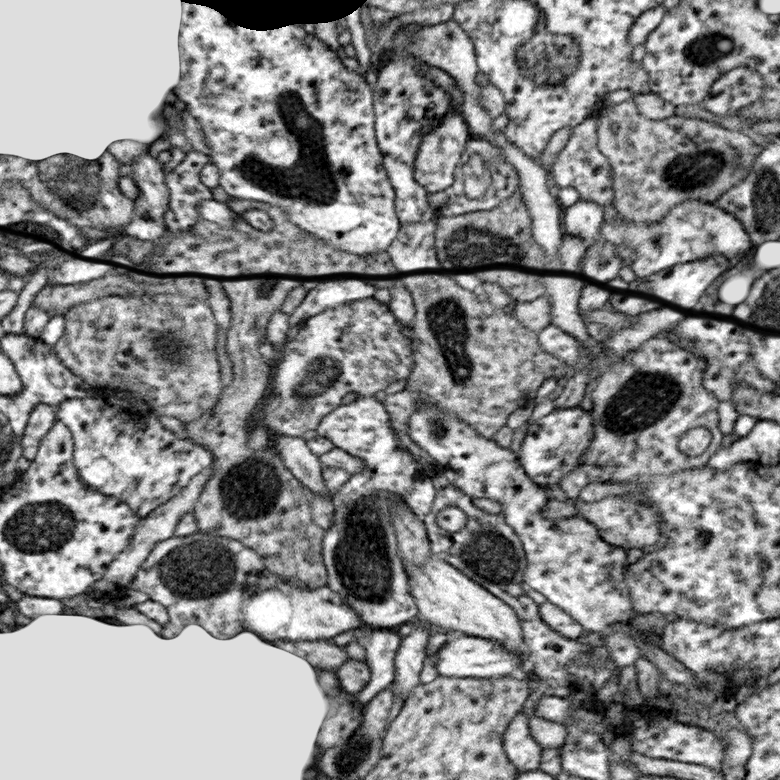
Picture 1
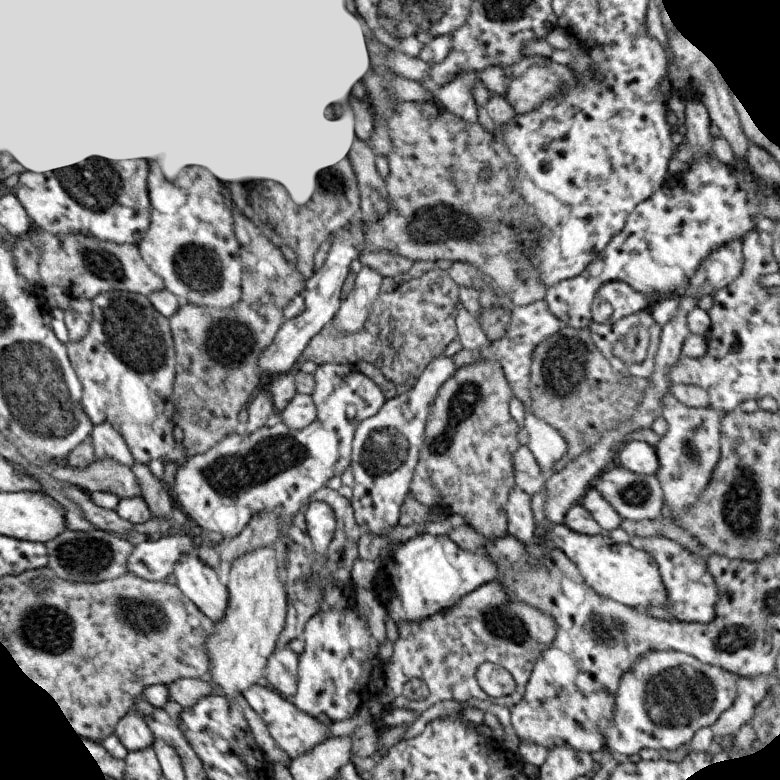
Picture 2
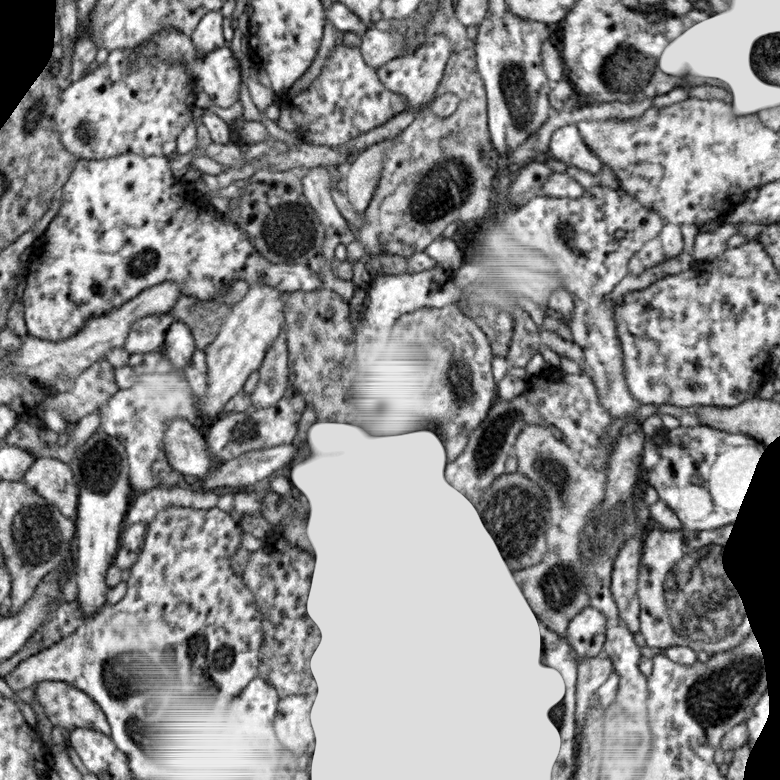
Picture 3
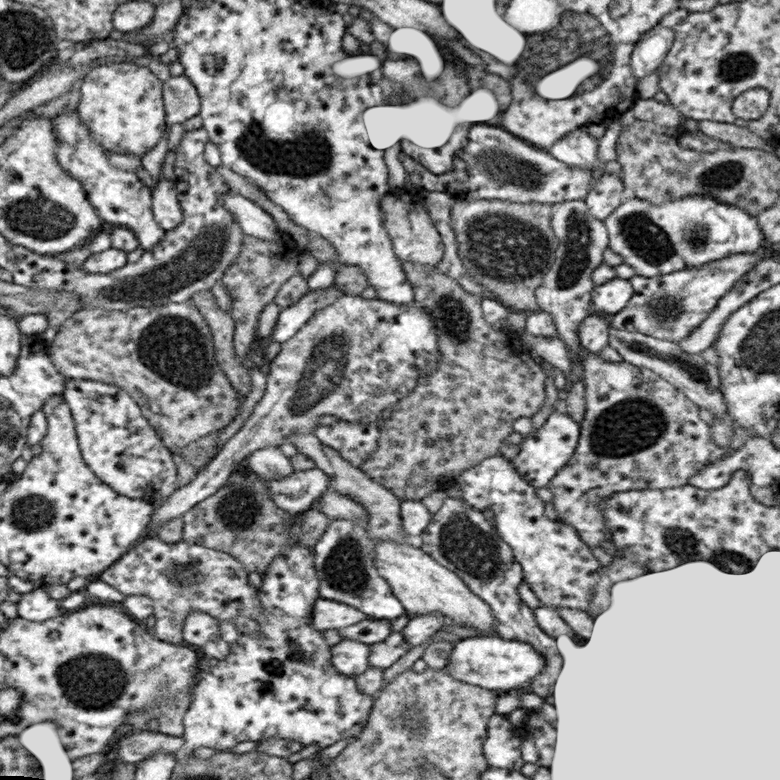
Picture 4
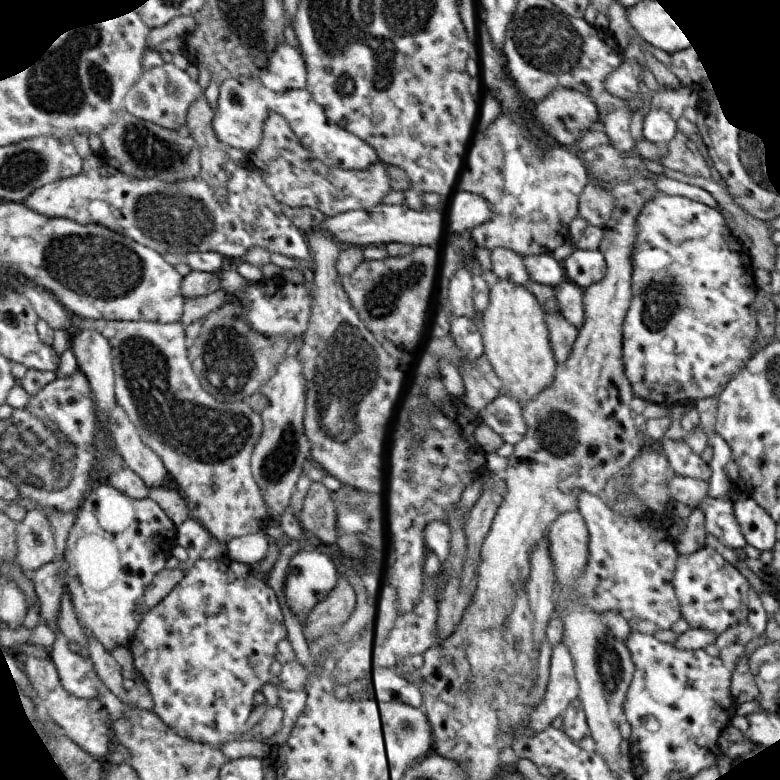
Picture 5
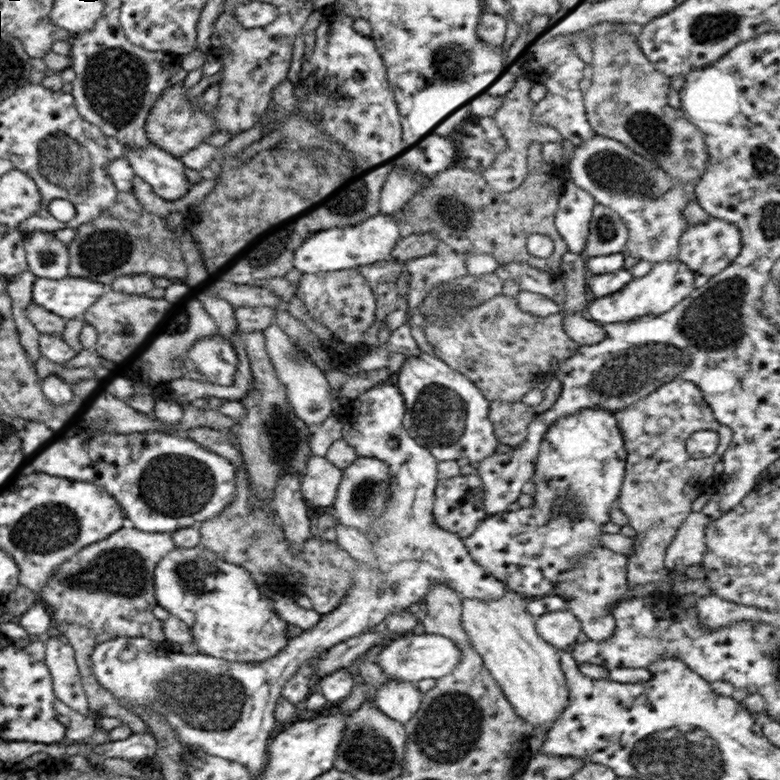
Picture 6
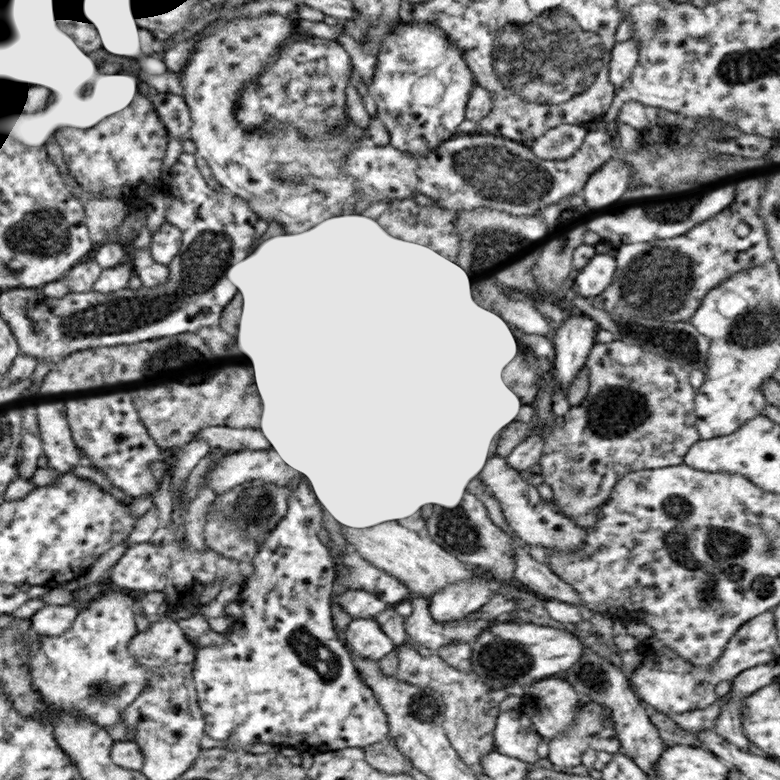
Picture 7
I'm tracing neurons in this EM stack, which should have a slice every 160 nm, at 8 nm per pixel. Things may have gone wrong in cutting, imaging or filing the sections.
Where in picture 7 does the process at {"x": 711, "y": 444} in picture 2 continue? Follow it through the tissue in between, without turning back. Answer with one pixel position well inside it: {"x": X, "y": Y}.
{"x": 560, "y": 144}

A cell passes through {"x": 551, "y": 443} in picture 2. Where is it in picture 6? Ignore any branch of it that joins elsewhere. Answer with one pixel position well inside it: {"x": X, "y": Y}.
{"x": 530, "y": 280}

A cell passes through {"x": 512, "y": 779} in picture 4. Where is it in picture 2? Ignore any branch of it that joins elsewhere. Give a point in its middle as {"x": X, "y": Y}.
{"x": 134, "y": 734}

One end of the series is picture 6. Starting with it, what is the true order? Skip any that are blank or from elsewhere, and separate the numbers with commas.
6, 2, 1, 4, 7, 3, 5

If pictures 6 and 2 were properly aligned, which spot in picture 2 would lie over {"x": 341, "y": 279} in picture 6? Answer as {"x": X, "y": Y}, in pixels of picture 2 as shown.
{"x": 456, "y": 302}

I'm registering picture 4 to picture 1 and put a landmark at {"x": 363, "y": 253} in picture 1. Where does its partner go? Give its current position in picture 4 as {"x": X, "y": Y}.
{"x": 365, "y": 230}

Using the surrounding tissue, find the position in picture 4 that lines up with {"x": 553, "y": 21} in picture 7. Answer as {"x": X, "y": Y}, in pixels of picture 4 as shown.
{"x": 569, "y": 21}

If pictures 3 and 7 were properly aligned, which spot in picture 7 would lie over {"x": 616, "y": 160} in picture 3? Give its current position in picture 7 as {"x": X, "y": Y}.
{"x": 130, "y": 216}

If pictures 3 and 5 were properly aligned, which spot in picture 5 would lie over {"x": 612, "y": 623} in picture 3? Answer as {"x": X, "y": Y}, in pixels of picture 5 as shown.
{"x": 83, "y": 365}

